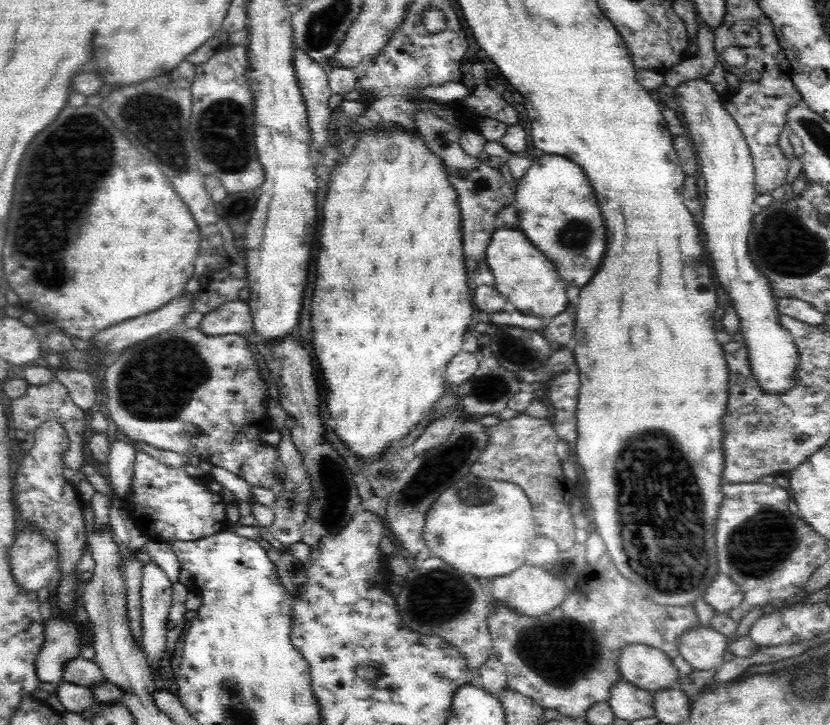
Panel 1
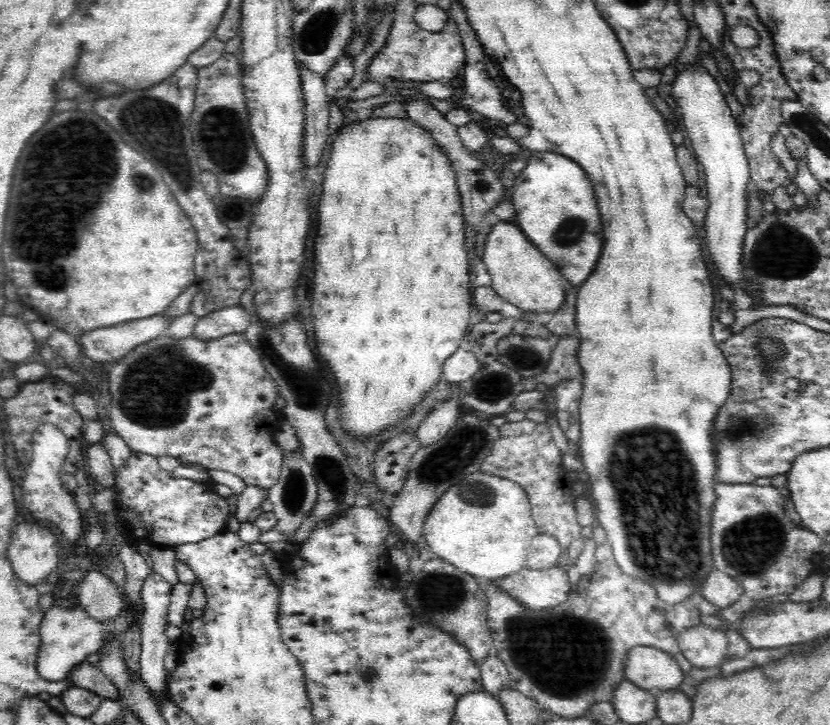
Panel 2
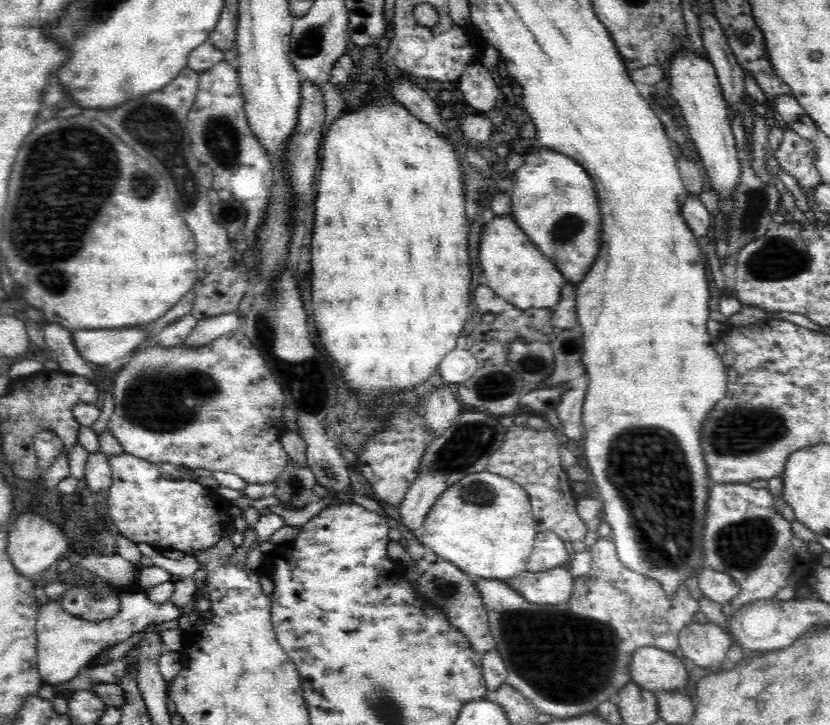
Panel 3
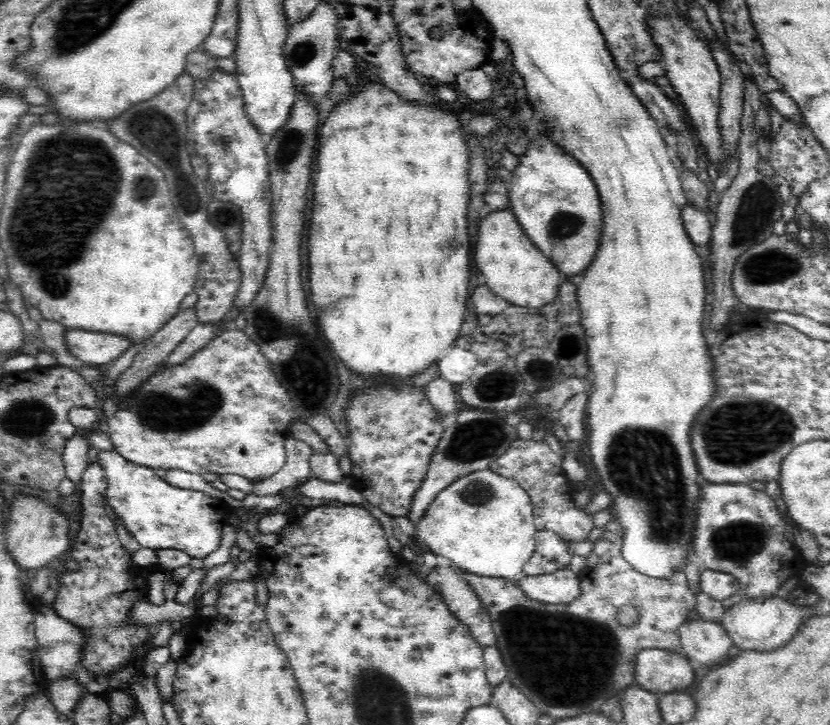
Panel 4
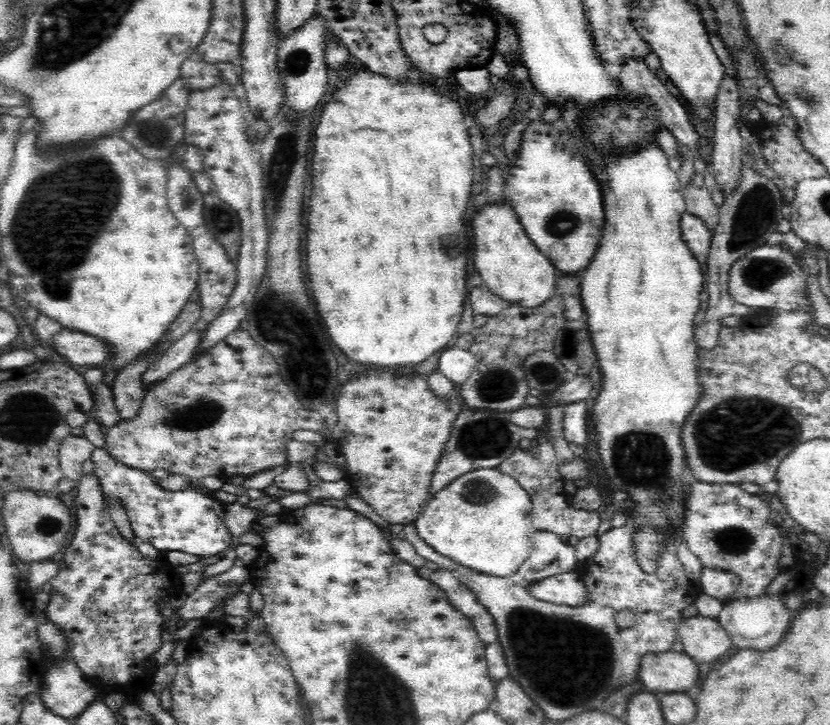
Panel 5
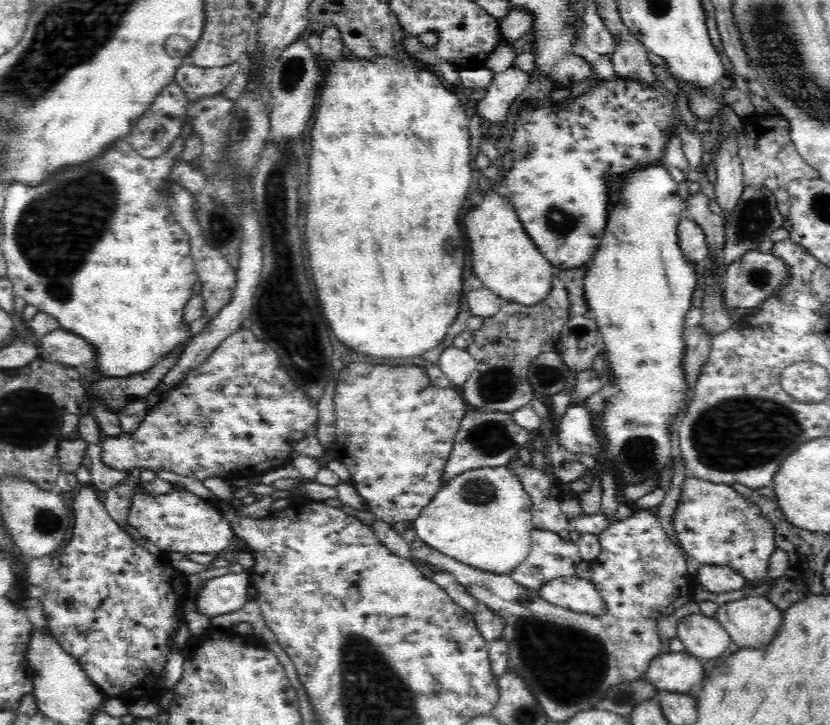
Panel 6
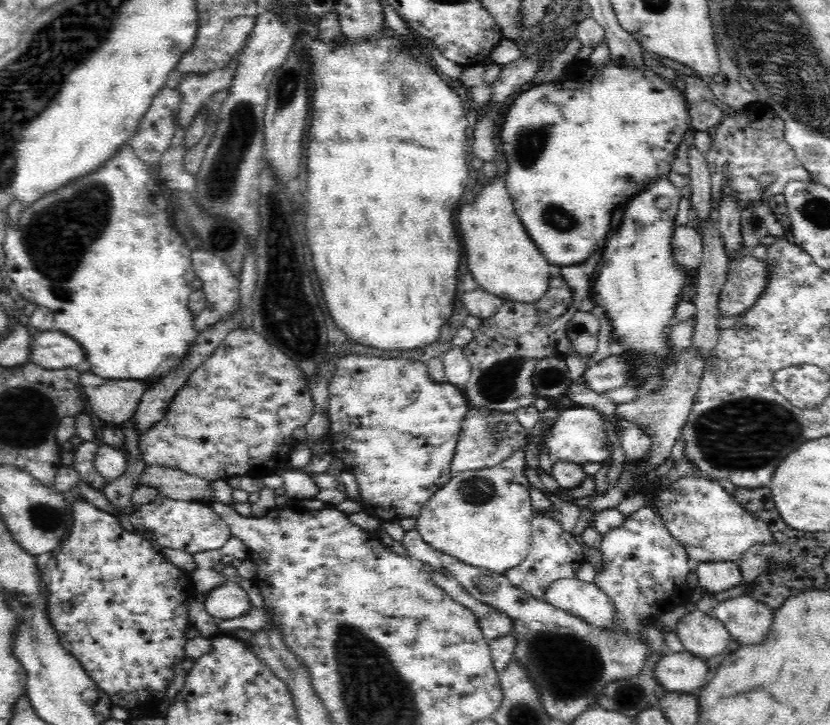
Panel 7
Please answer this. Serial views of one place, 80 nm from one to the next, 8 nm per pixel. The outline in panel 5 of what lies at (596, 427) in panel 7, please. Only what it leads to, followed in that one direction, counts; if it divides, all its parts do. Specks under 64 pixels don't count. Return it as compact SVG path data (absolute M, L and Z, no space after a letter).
M586 399L565 405L563 435L566 441L586 445L590 425L590 405L590 401Z

